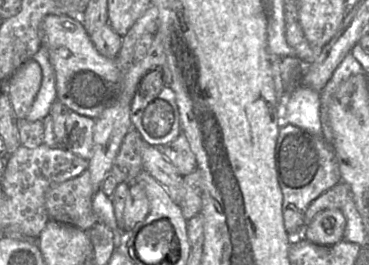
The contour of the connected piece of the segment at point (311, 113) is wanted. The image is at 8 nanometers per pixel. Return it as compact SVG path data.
M299 86L285 96L283 105L279 103L279 118L283 124L295 125L313 135L322 136L328 142L329 139L324 135L320 120L320 95L316 90L308 86Z

